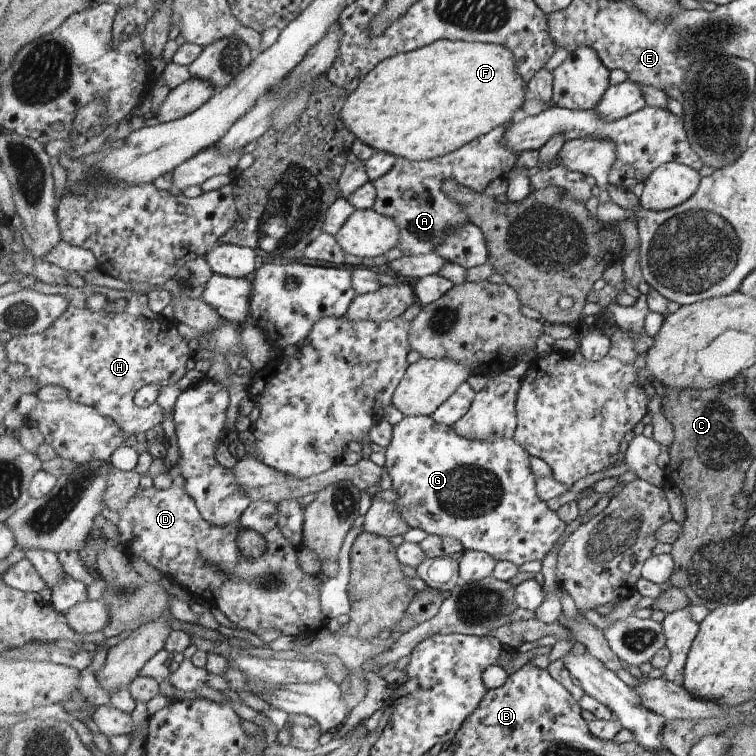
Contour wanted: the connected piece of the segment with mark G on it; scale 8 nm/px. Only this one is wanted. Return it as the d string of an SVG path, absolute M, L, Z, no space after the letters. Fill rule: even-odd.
M407 416L400 420L399 423L393 426L392 439L390 444L385 450L386 463L388 473L392 478L392 489L396 491L398 498L396 500L403 518L407 520L407 524L410 524L411 528L420 528L426 532L427 535L437 535L445 538L445 536L453 536L459 538L465 546L465 550L479 550L491 554L496 561L513 561L518 566L523 566L527 562L533 560L543 560L553 545L567 530L567 523L563 522L562 517L559 516L558 511L554 511L547 501L541 500L537 496L535 490L535 474L531 470L531 458L530 452L527 452L519 442L514 438L487 438L487 440L469 440L469 438L463 438L459 436L458 432L455 432L454 426L446 424L439 424L435 422L433 416Z

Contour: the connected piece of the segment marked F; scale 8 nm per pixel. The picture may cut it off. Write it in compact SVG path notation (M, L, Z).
M441 39L381 62L349 95L341 110L341 118L351 133L374 151L389 152L413 161L433 160L451 154L522 116L523 104L530 95L528 83L517 66L517 58L507 46Z

